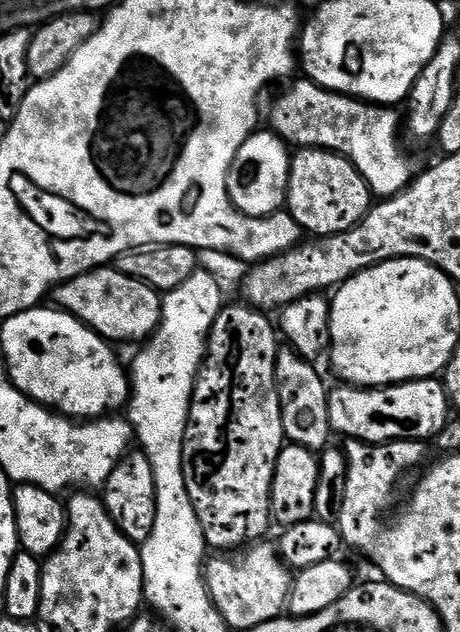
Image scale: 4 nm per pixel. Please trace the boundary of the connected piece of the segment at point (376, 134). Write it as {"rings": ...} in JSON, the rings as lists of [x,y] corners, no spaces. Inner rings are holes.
{"rings":[[[301,78],[278,101],[270,112],[269,127],[287,145],[304,148],[324,148],[338,156],[345,156],[366,179],[371,193],[378,198],[389,198],[408,187],[416,175],[416,167],[401,152],[398,141],[400,116],[395,109],[365,100],[355,100],[339,92],[321,88],[309,78]]]}

